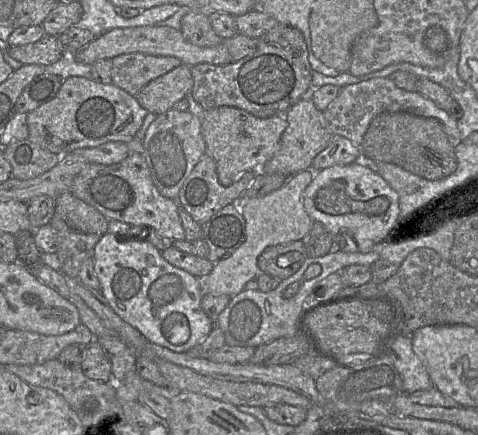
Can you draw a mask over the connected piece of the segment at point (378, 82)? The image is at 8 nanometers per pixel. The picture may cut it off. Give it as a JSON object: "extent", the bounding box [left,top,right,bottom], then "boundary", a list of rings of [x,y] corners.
{"extent":[322,78,460,147],"boundary":[[[372,78],[342,87],[337,98],[322,113],[326,128],[332,135],[345,137],[360,147],[371,121],[383,112],[407,112],[435,118],[443,125],[450,144],[456,147],[460,143],[460,131],[454,117],[417,91],[409,92],[398,88],[389,78]]]}

